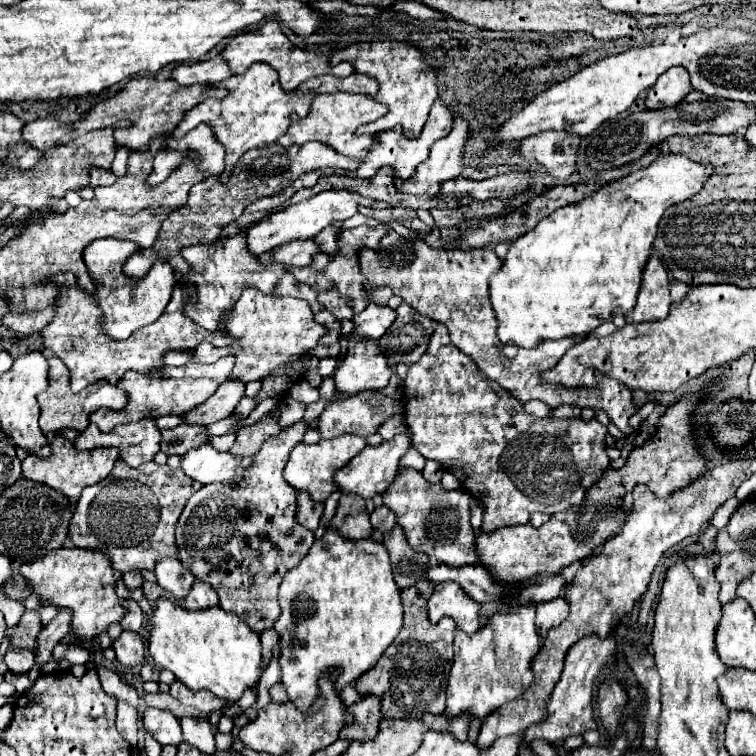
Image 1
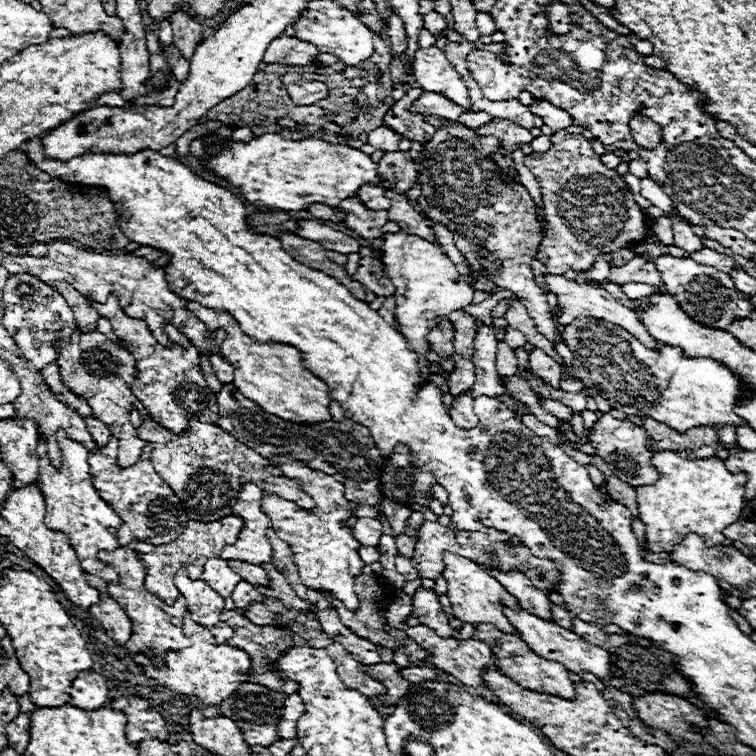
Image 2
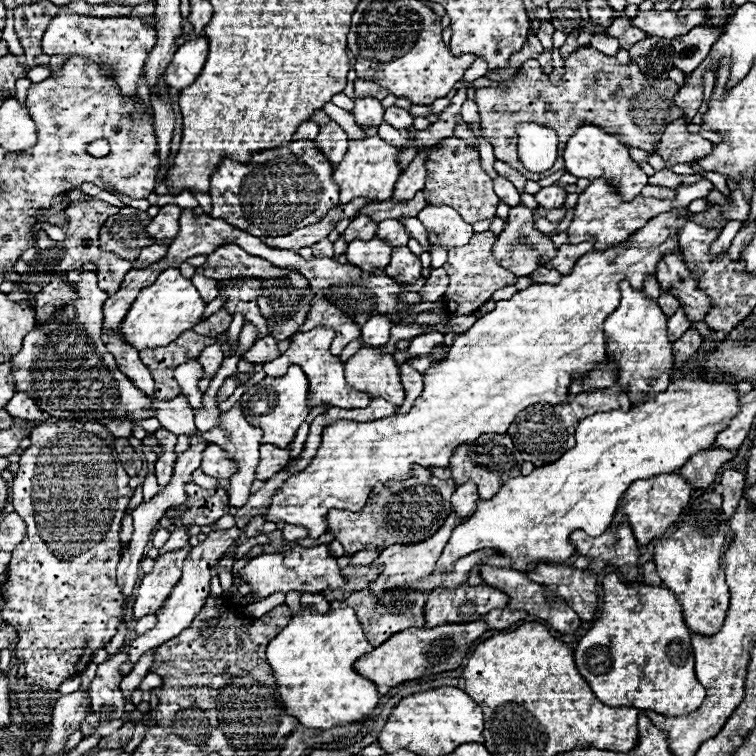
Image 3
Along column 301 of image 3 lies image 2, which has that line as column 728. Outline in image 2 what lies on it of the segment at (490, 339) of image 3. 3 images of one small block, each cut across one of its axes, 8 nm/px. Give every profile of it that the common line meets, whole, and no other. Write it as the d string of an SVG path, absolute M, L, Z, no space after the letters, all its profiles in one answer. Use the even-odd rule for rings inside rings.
M660 450L654 452L652 464L656 466L660 480L652 486L638 486L638 512L646 524L646 540L650 552L672 552L686 534L694 532L704 538L706 544L718 546L724 542L722 530L736 520L744 508L746 476L730 474L718 458L688 460L686 452Z

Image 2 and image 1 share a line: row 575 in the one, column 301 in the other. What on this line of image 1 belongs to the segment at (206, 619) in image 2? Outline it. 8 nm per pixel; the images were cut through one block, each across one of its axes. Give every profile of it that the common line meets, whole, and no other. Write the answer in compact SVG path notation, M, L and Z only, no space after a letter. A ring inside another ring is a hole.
M322 168L313 170L312 172L307 172L306 174L303 174L302 176L300 176L300 178L298 178L298 180L296 180L296 182L292 183L294 192L298 191L301 188L314 186L318 182L320 175L330 174L340 174L347 176L347 172L340 170L339 168Z

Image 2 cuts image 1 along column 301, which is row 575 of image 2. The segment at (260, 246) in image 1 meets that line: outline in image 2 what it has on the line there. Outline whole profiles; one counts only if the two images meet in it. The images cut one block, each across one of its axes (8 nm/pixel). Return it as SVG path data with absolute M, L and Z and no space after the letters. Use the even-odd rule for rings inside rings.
M212 558L206 562L202 580L216 588L216 592L220 592L220 596L224 598L228 598L234 592L238 582L242 582L242 578L232 568L228 568L228 562L222 558Z

